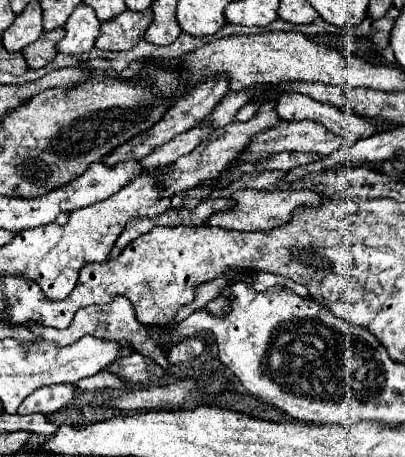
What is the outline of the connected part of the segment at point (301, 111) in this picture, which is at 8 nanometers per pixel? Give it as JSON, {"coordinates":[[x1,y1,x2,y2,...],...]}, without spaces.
{"coordinates":[[281,93,275,101,275,111,283,121,311,119,325,125,329,131,337,125,337,107,313,101,311,97,299,93]]}

